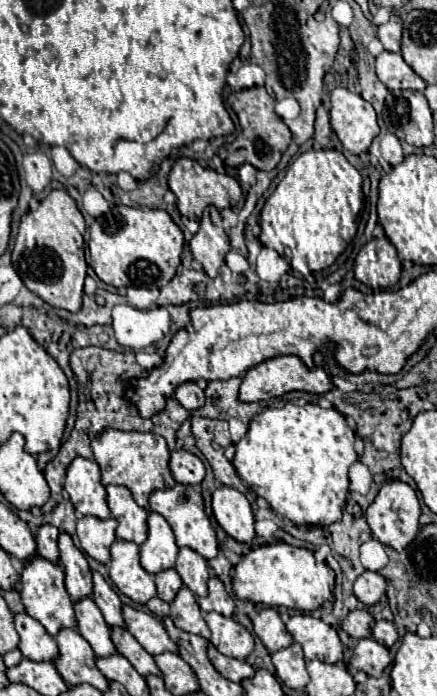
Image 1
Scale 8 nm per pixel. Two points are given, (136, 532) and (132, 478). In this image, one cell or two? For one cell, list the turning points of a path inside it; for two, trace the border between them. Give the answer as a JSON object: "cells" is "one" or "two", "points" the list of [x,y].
{"cells":"two","points":[[106,488],[108,485],[123,485],[127,487],[134,501],[140,507],[149,510]]}

